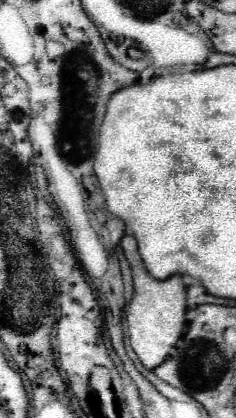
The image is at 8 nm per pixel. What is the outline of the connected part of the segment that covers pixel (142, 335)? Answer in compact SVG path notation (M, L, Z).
M126 235L122 237L122 251L130 263L132 277L134 277L134 297L126 309L126 325L128 325L128 337L134 353L142 361L146 369L158 367L170 353L170 349L176 345L176 341L184 333L186 325L186 285L182 281L182 275L172 275L164 281L154 279L138 253L136 239Z

